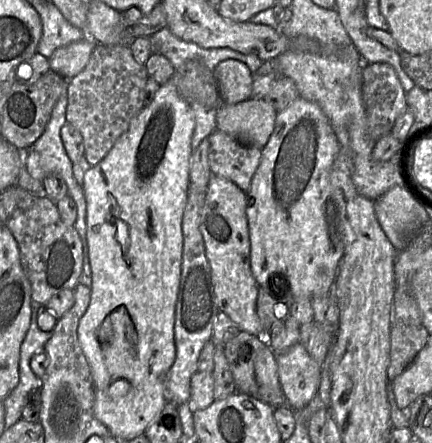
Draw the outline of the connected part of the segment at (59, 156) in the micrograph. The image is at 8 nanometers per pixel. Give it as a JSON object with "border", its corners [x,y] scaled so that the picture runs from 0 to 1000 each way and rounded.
{"border":[[[148,205],[127,235],[116,271],[111,273],[106,289],[97,305],[67,332],[67,348],[60,359],[56,379],[69,397],[100,409],[100,404],[113,393],[137,395],[155,420],[155,440],[160,440],[174,456],[178,470],[178,488],[174,499],[174,515],[183,528],[188,544],[201,544],[199,540],[199,456],[192,440],[190,422],[181,418],[167,388],[167,366],[162,363],[141,314],[141,289],[155,275],[153,246],[155,246],[155,205]]]}

